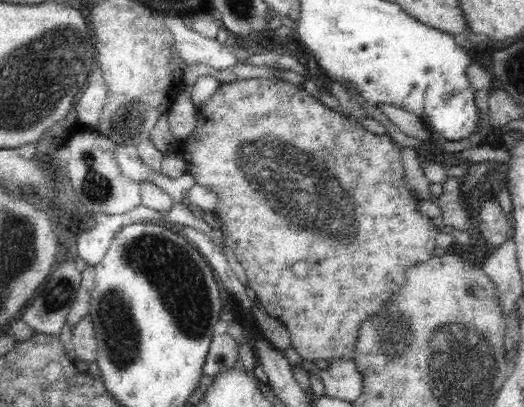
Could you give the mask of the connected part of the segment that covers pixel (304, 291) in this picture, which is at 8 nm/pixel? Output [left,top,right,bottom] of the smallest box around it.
[171,78,439,362]

